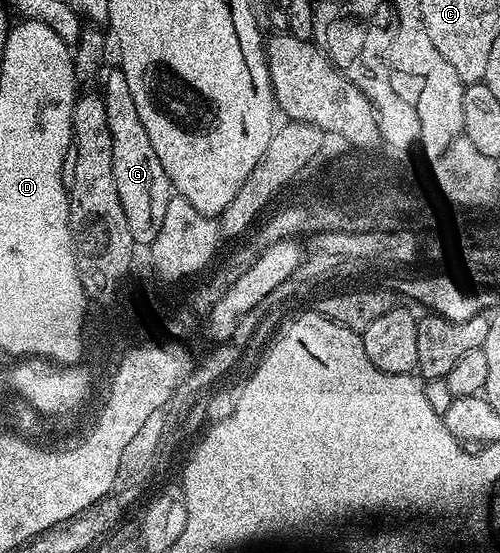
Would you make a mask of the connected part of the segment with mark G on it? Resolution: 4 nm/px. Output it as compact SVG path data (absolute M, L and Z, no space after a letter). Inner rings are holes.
M119 70L107 72L104 73L106 76L103 95L107 126L111 130L115 190L119 190L119 202L123 202L123 214L127 214L127 226L131 226L134 245L149 246L159 234L159 226L163 226L171 185L162 164L159 163L159 157L151 147L151 138L147 138L147 130L143 130L143 122L139 122L139 110L135 110L135 98L131 98L127 78Z

